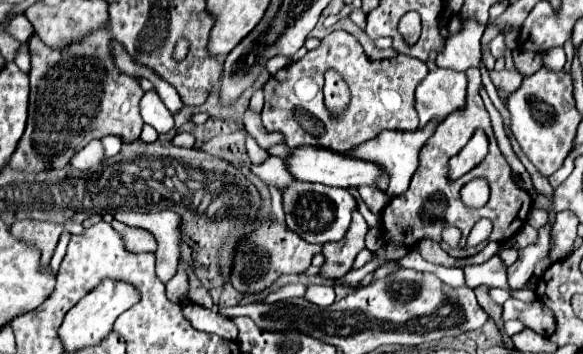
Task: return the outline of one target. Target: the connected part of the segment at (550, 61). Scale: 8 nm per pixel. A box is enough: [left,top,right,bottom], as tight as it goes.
[544,47,566,71]

